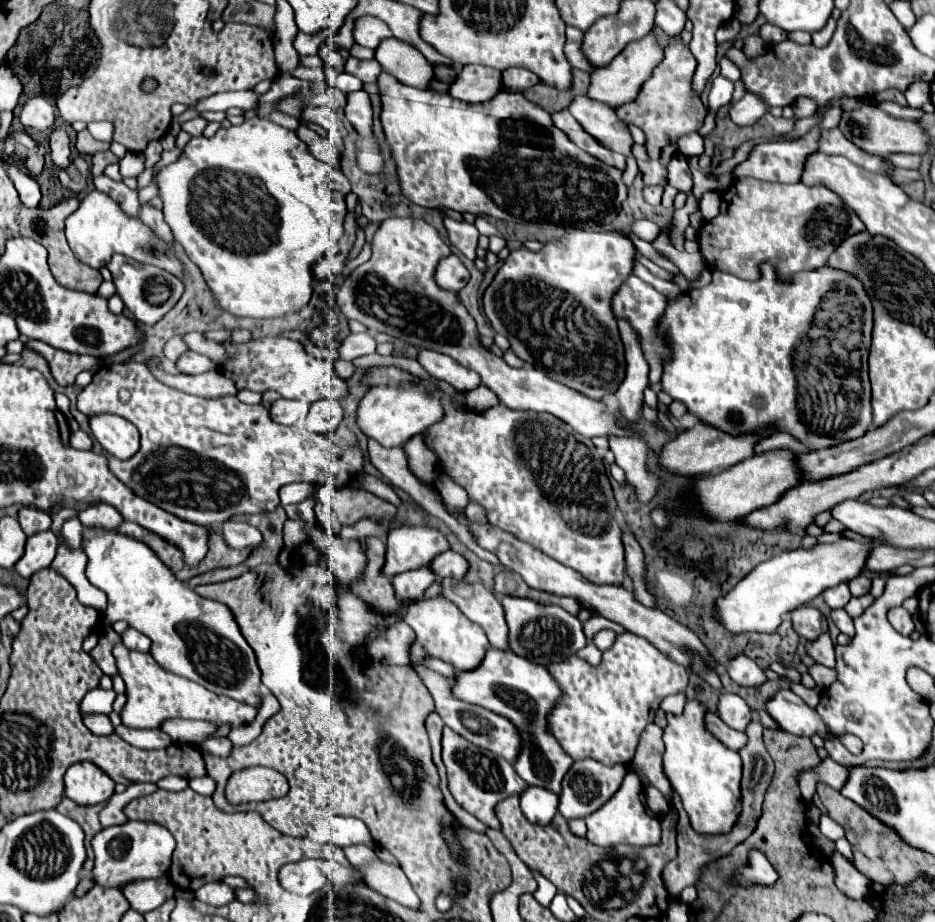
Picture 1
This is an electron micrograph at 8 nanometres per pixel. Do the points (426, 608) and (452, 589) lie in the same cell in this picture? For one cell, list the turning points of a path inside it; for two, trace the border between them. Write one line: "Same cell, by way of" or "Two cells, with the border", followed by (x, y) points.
Two cells, with the border (441, 594), (443, 597), (446, 597), (446, 600), (451, 600), (457, 605), (467, 619), (470, 619), (473, 623), (480, 625), (484, 629), (490, 648)

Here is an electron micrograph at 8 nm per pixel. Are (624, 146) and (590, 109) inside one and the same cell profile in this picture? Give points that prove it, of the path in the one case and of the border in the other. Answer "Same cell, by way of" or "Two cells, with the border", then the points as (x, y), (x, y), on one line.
Same cell, by way of (606, 122)

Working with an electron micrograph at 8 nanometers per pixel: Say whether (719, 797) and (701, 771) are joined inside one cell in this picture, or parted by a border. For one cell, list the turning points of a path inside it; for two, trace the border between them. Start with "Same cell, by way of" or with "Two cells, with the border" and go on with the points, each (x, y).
Same cell, by way of (712, 783)

